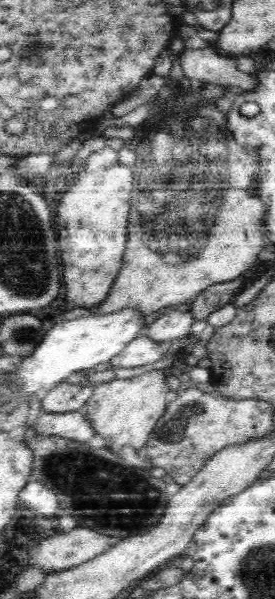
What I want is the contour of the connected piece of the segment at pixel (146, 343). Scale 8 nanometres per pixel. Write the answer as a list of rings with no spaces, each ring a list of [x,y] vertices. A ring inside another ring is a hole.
[[[148,335],[137,337],[109,362],[109,367],[138,367],[164,358],[171,351],[170,343],[153,340]]]

